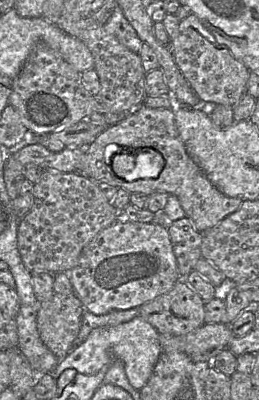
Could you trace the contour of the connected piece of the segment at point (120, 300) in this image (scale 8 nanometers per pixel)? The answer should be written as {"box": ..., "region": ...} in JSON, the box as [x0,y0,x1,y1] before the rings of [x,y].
{"box":[68,218,182,315],"region":[[[124,218],[118,219],[115,223],[101,230],[82,250],[79,260],[75,267],[68,272],[71,284],[73,286],[73,292],[80,299],[83,307],[86,311],[89,311],[95,315],[103,315],[111,311],[127,310],[131,308],[138,308],[141,305],[154,300],[155,298],[169,292],[175,283],[182,280],[178,271],[177,259],[173,252],[172,242],[169,237],[167,225],[156,223],[141,223],[131,222]]]}

